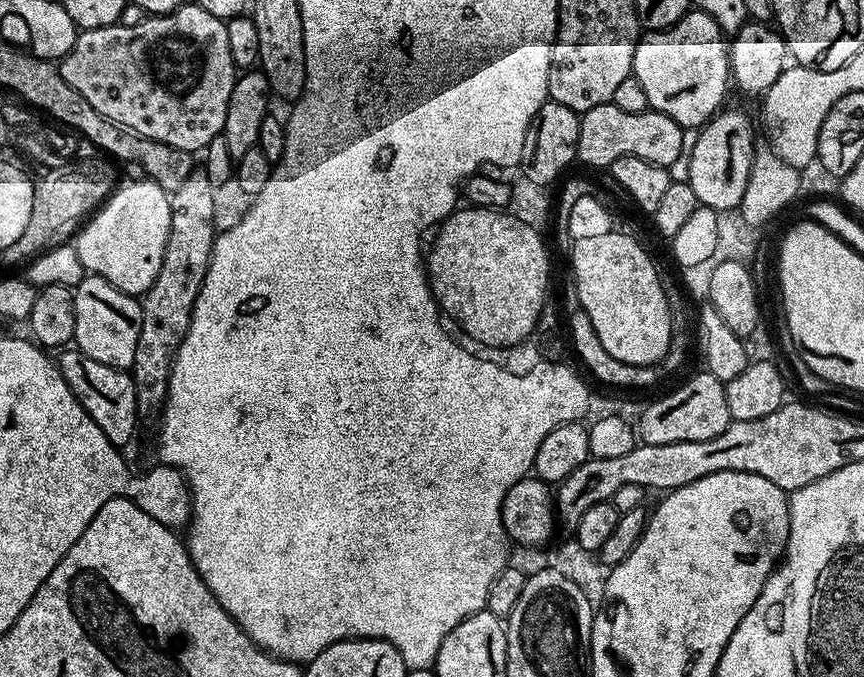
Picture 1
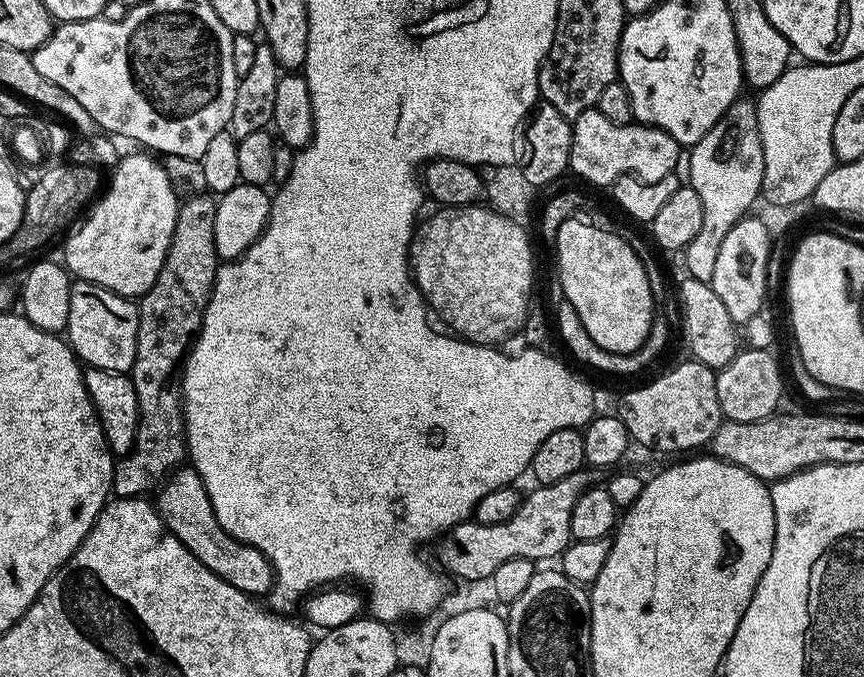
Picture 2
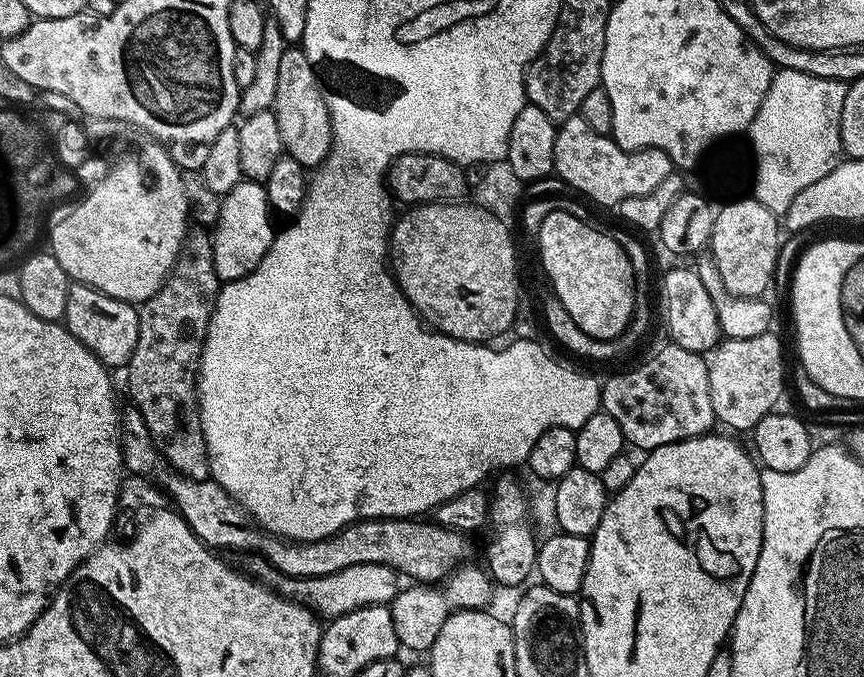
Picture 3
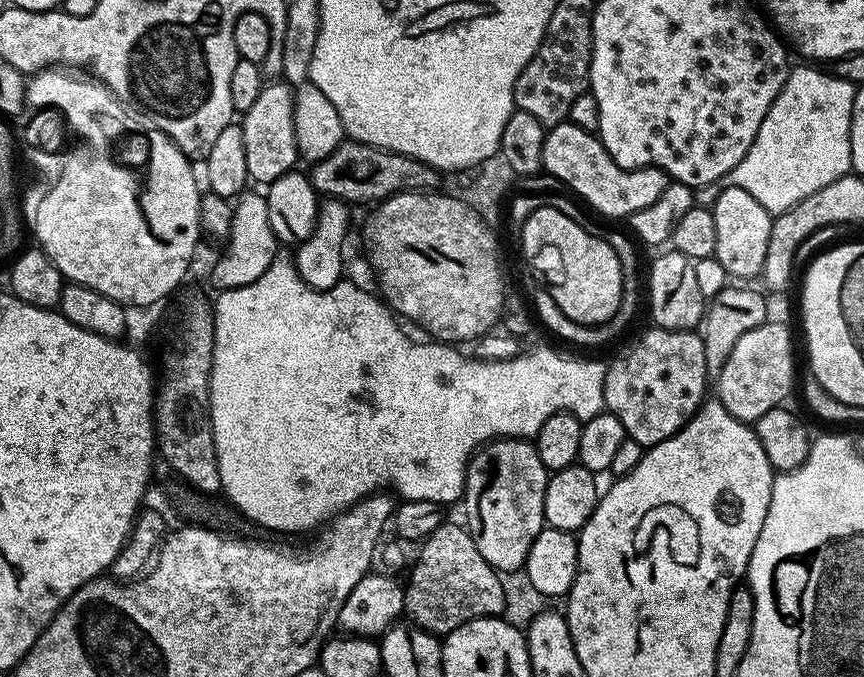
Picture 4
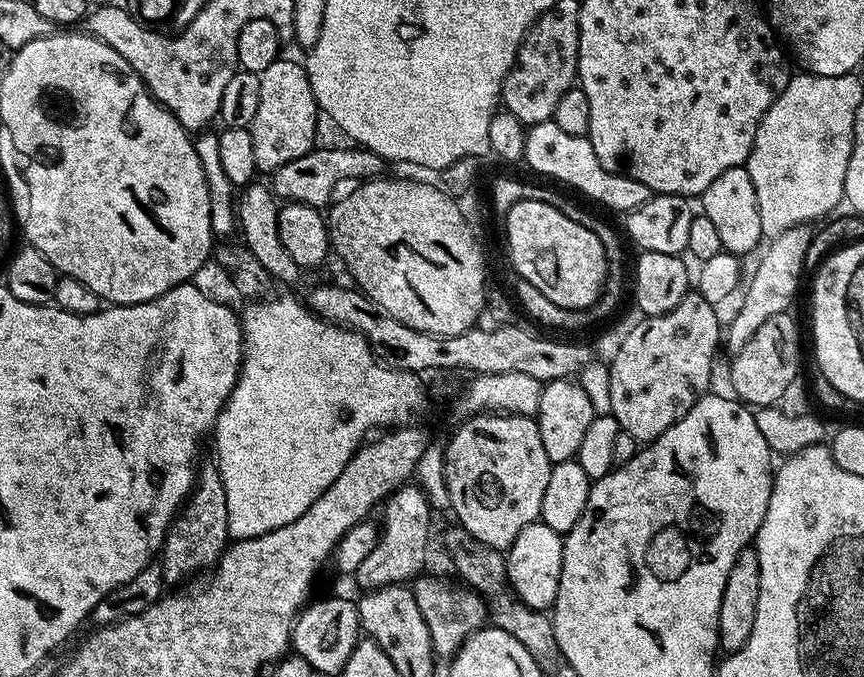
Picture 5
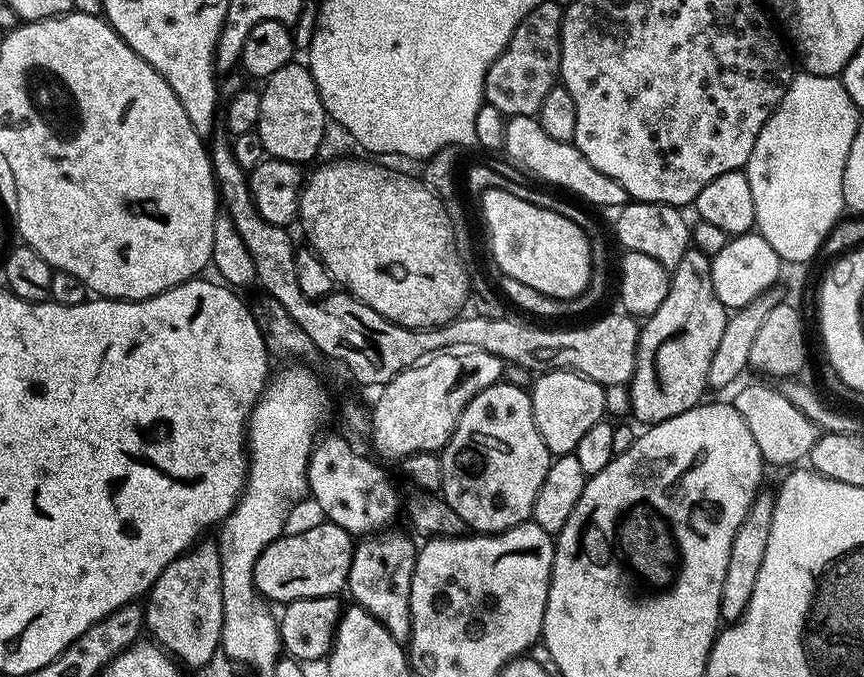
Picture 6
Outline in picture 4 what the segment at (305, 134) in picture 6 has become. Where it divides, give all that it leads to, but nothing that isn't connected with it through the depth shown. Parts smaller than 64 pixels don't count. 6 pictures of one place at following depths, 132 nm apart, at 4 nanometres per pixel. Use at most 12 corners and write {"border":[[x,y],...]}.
{"border":[[265,83],[242,114],[249,181],[297,167],[295,91]]}

